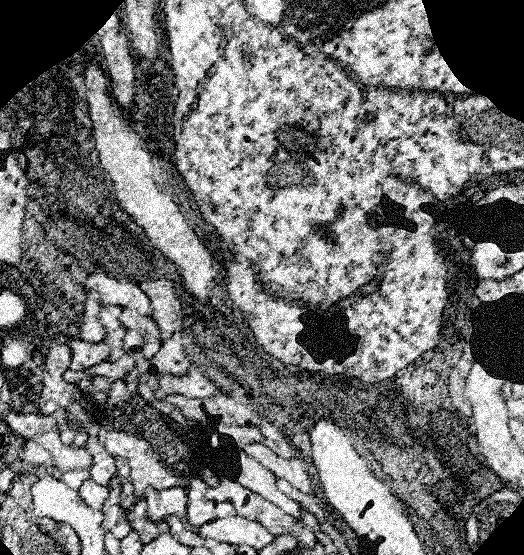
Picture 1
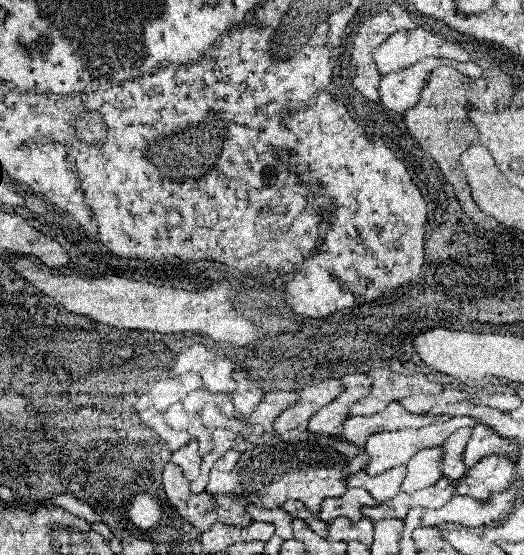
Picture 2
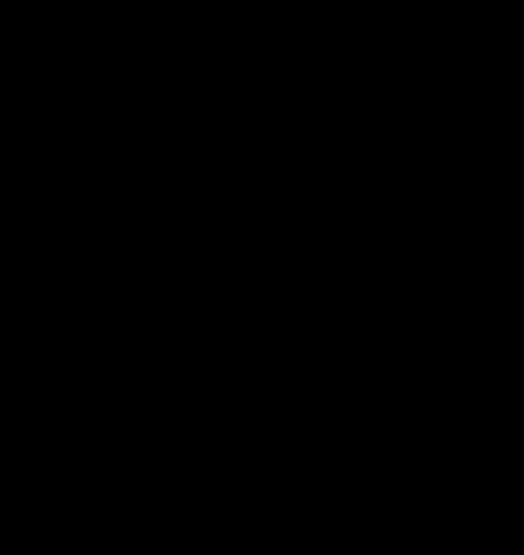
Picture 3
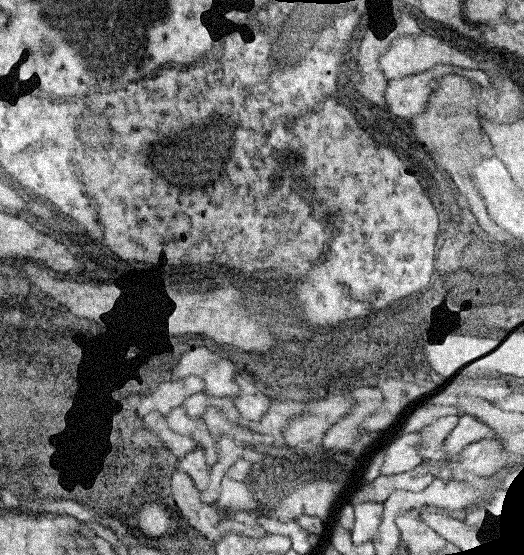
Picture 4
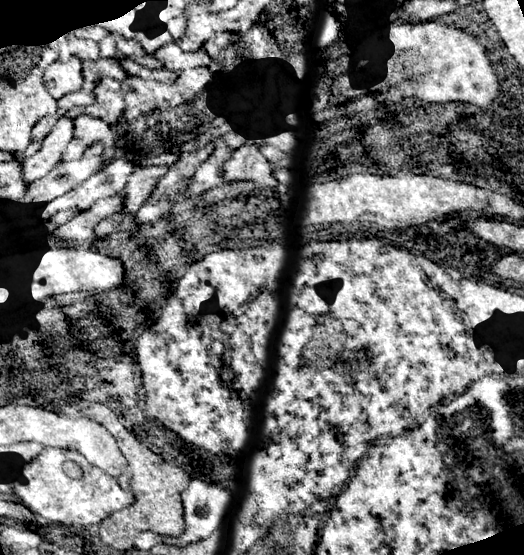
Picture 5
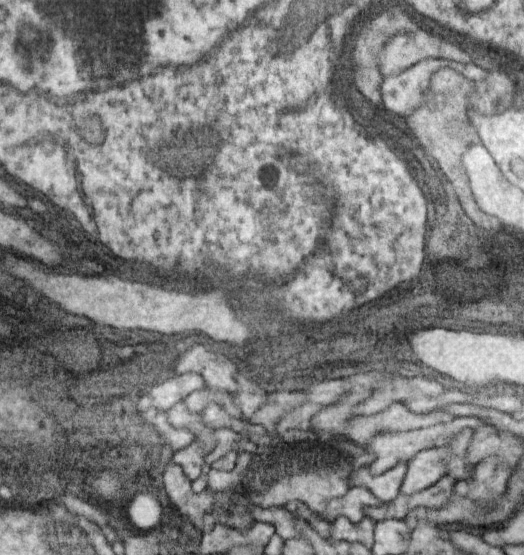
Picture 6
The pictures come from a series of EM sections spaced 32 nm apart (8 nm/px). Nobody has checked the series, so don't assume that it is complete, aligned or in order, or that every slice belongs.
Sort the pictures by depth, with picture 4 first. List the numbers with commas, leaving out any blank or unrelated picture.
4, 2, 6, 1, 5

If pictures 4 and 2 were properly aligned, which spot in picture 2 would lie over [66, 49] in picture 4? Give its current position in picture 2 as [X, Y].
[63, 46]

